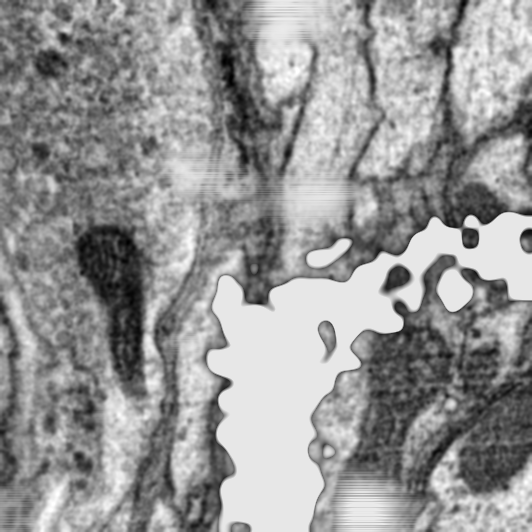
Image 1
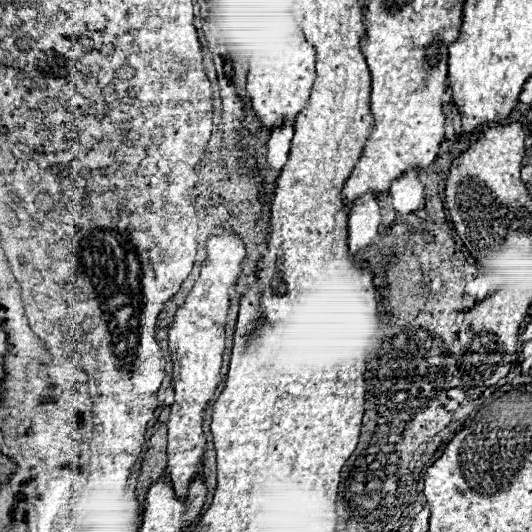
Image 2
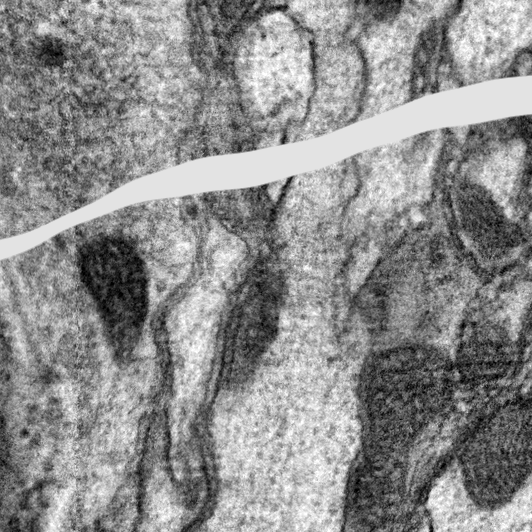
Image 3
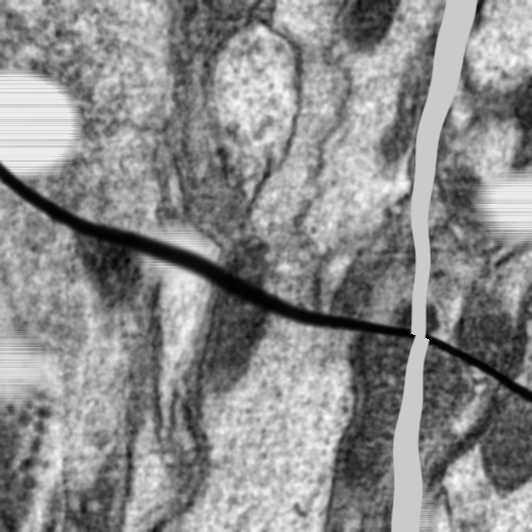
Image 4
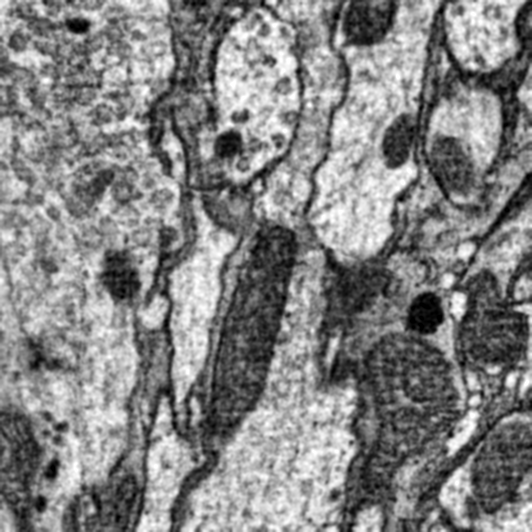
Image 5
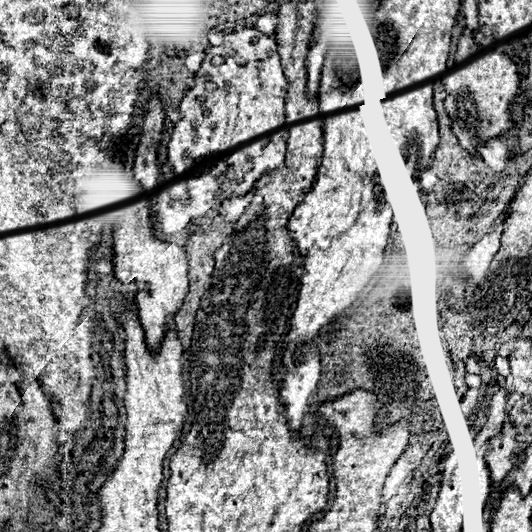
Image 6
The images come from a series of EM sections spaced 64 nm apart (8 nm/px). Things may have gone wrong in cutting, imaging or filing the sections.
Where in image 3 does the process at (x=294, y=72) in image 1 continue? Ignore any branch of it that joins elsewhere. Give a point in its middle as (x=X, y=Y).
(x=273, y=66)

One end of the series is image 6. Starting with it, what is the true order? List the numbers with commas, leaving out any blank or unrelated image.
6, 5, 4, 3, 2, 1

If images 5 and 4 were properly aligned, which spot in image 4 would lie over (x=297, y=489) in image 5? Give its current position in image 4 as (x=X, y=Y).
(x=284, y=473)

